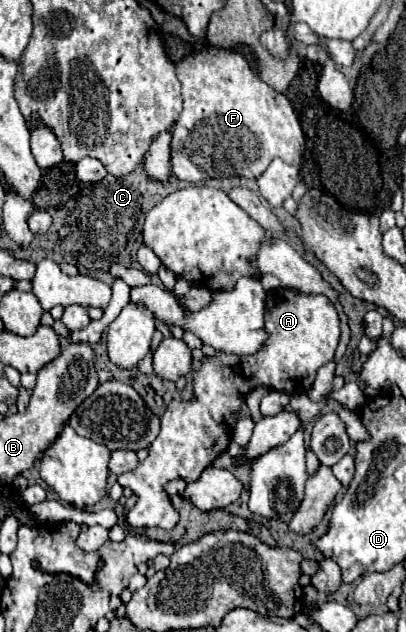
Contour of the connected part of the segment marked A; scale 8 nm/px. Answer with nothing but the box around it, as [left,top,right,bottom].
[118,287,340,529]

